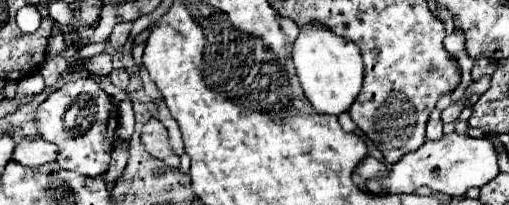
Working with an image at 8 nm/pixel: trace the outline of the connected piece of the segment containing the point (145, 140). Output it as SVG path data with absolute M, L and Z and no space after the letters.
M152 117L150 121L144 123L144 127L142 127L142 145L152 157L162 159L166 165L170 165L170 167L180 165L180 157L174 155L170 143L168 143L166 127L156 117Z

